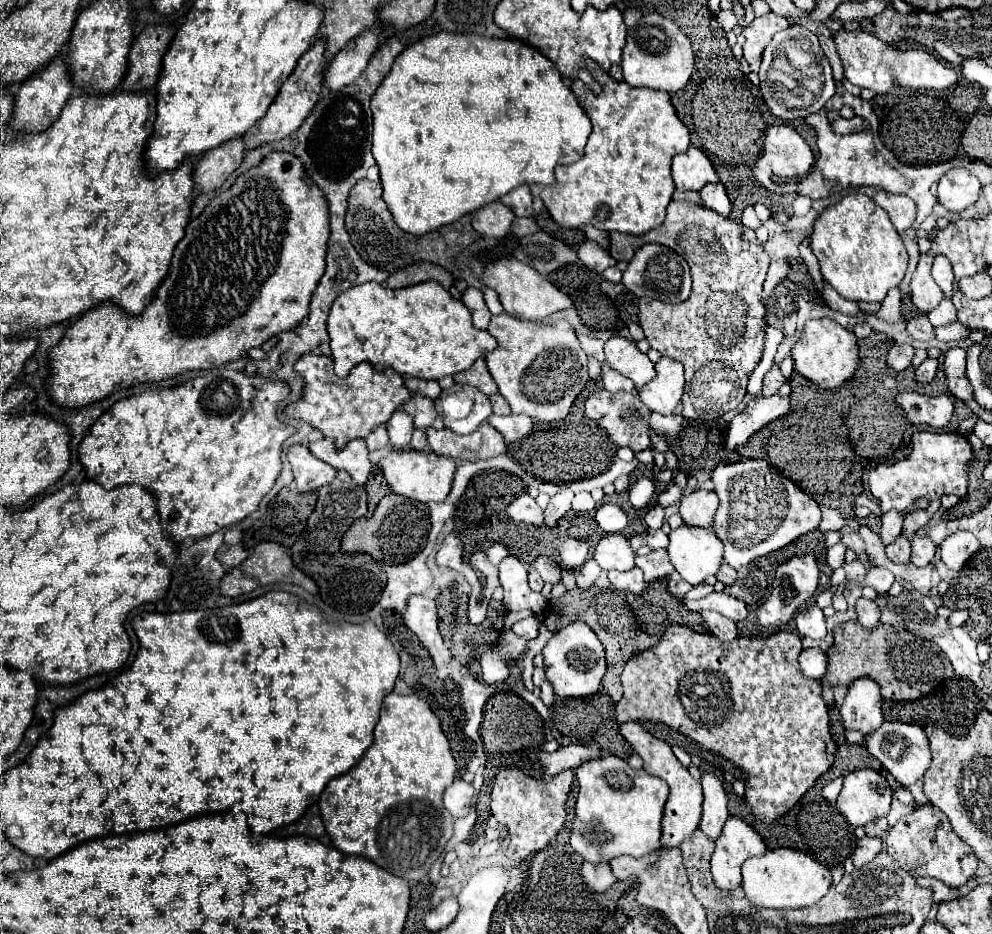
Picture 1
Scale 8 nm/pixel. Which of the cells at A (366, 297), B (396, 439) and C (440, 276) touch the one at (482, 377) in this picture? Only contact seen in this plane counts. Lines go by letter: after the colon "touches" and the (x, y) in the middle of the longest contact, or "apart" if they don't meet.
A: touches (469, 367)
B: apart
C: apart

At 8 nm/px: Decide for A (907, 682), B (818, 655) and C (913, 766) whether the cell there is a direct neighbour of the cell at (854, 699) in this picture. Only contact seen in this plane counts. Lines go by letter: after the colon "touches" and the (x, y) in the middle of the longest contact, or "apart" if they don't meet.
A: touches (874, 681)
B: apart
C: touches (874, 729)

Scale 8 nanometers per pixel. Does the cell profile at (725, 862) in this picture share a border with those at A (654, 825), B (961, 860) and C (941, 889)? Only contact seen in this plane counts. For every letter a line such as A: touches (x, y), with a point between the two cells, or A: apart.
A: apart
B: apart
C: apart

